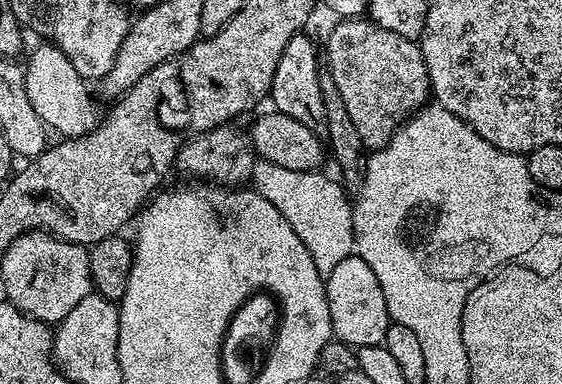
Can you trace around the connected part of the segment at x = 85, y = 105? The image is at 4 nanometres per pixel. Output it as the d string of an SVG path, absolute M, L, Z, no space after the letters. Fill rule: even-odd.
M48 41L38 42L38 47L29 55L29 60L24 60L25 84L27 85L27 97L31 100L35 113L39 113L39 117L45 122L46 128L58 131L61 137L76 137L85 135L89 131L94 131L99 122L97 116L97 107L89 100L89 95L85 92L87 81L77 72L75 65L71 65L71 61L67 61L67 57L58 47L54 47Z

